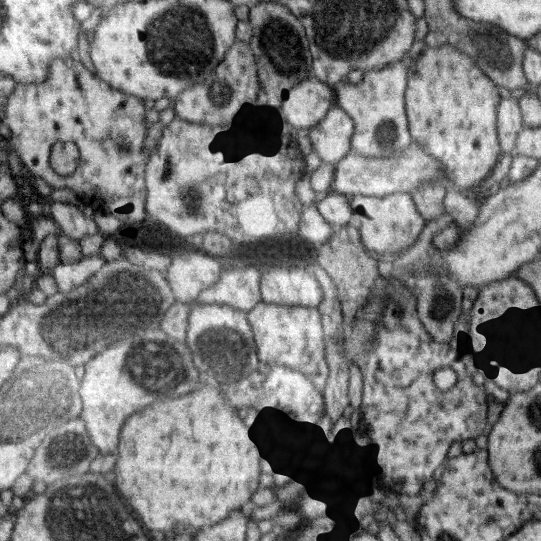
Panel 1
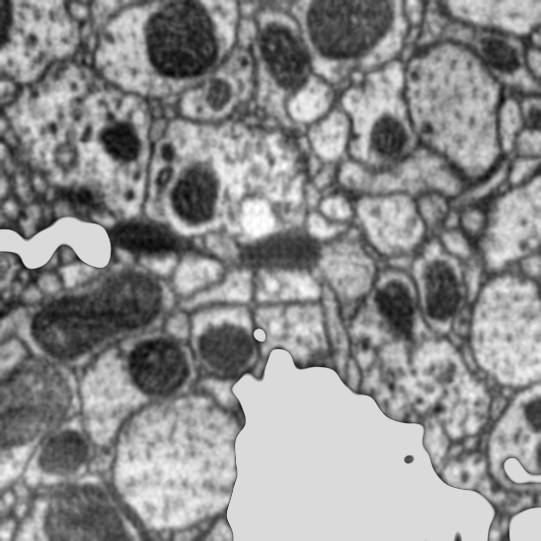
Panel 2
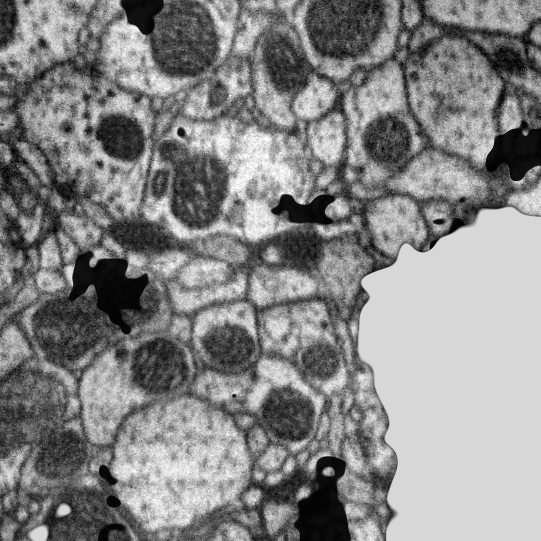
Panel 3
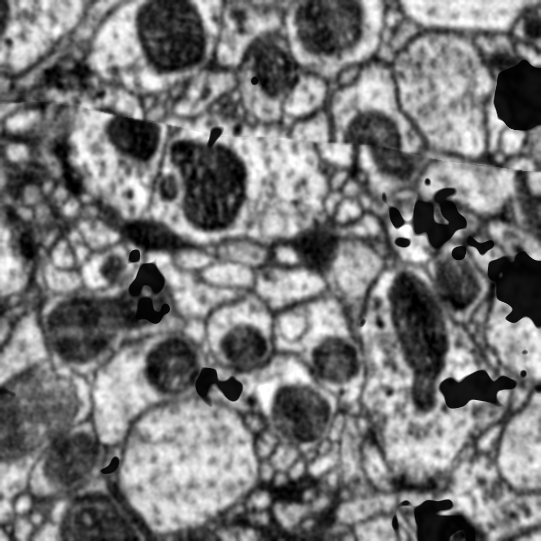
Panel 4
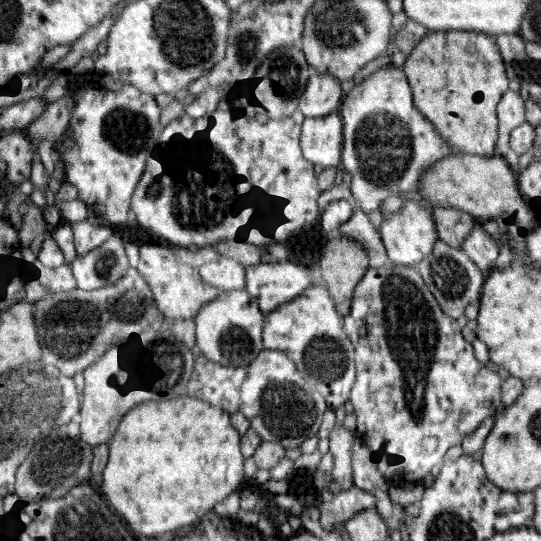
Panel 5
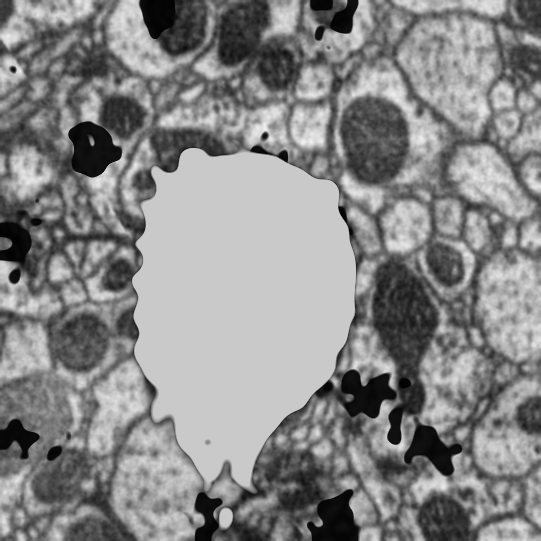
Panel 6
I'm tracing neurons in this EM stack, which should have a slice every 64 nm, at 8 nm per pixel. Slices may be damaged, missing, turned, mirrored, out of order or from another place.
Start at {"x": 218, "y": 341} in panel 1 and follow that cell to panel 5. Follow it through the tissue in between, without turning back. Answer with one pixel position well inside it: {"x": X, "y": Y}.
{"x": 229, "y": 331}

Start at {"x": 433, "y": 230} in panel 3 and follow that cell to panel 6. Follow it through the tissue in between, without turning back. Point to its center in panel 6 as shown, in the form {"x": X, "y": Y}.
{"x": 450, "y": 214}

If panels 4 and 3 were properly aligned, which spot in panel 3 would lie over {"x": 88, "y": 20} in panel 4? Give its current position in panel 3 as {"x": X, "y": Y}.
{"x": 100, "y": 21}

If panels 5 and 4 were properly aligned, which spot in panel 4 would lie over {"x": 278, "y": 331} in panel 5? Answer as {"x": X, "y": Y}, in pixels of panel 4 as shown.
{"x": 290, "y": 332}

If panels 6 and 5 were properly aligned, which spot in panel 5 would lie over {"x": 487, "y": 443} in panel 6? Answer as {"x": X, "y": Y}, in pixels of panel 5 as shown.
{"x": 495, "y": 456}

